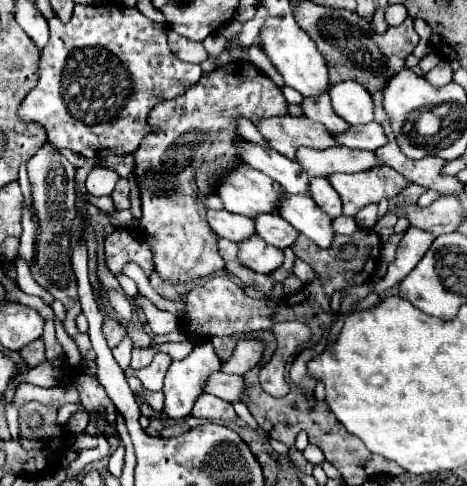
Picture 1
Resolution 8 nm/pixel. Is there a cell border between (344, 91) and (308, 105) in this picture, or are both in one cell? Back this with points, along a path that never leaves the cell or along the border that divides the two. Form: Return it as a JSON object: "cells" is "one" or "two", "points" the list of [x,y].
{"cells":"two","points":[[328,91],[335,114],[338,114],[350,126]]}

